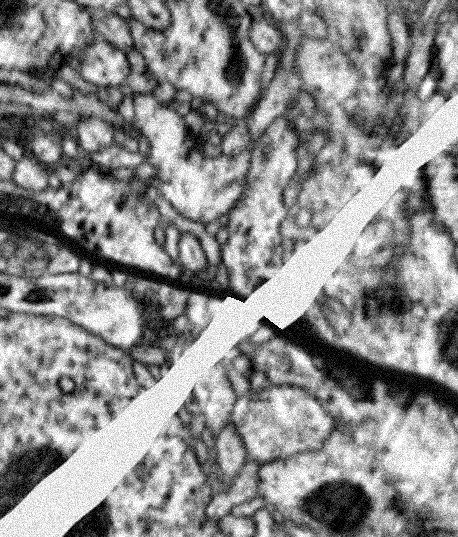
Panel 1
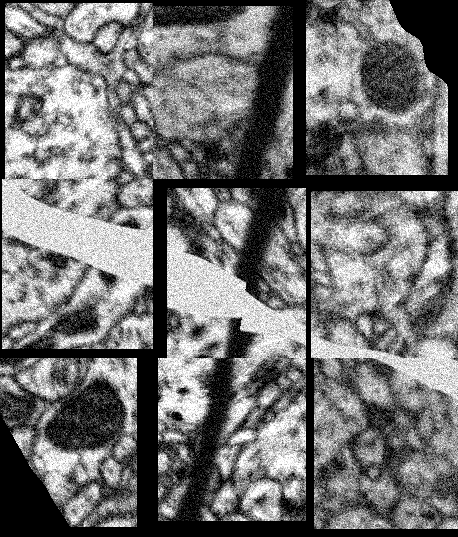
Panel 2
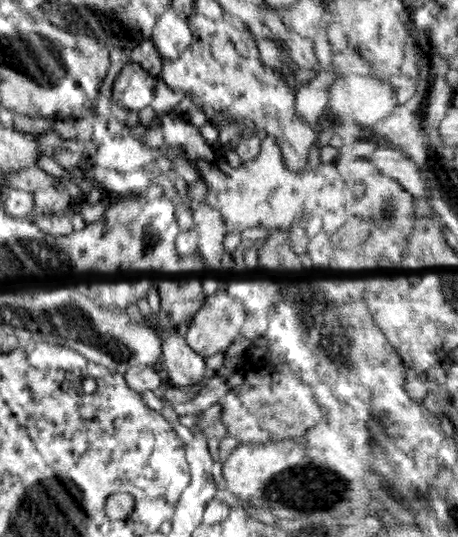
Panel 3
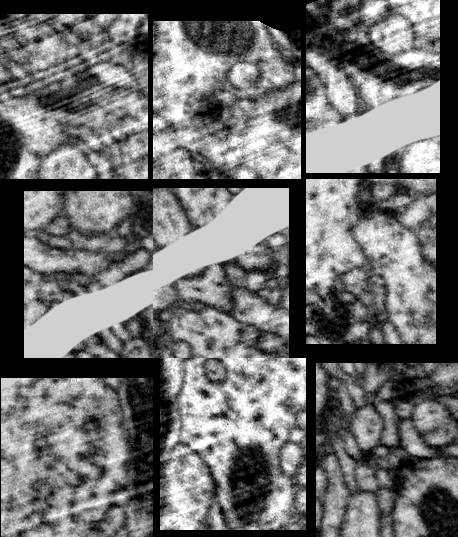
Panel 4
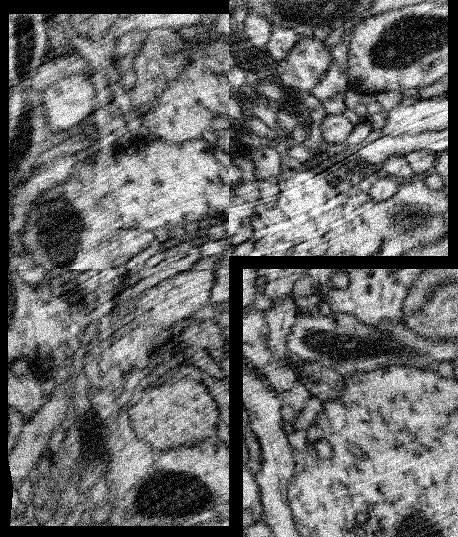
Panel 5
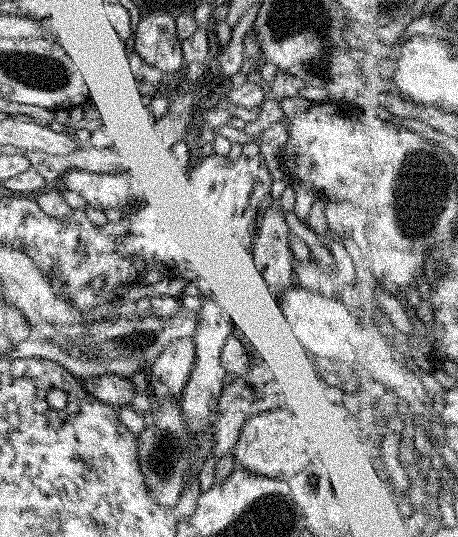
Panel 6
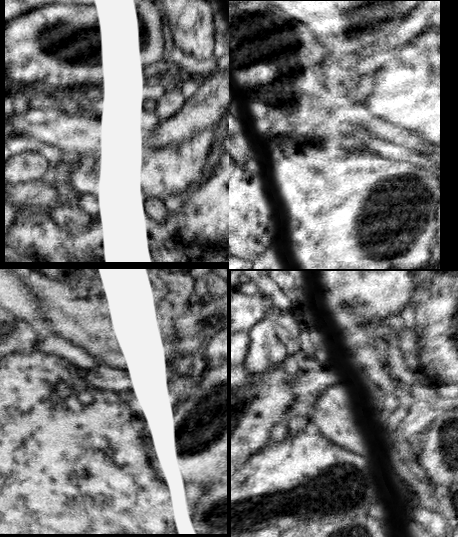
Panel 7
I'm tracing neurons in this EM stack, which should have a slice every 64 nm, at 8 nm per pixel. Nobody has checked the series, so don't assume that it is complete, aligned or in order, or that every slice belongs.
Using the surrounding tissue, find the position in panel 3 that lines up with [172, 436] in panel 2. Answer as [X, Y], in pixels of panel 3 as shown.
[89, 209]

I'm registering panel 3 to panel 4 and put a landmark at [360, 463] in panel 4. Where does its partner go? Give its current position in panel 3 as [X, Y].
[81, 159]

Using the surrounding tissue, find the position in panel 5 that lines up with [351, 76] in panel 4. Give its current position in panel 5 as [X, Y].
[35, 167]

